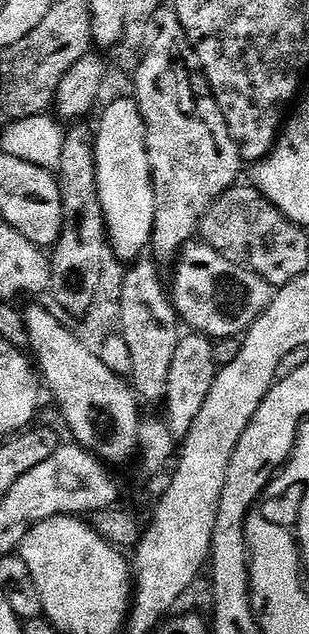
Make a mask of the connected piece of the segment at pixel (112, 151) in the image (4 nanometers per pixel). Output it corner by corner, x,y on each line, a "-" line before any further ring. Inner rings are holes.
134,97
117,98
102,112
94,135
96,186
107,235
118,260
136,261
150,245
155,202
146,146
146,124

